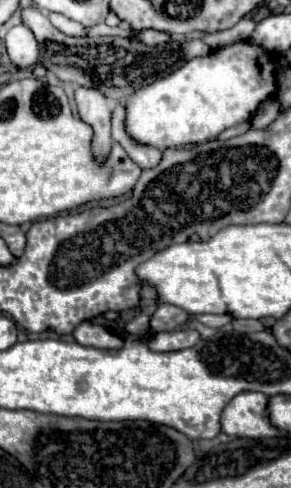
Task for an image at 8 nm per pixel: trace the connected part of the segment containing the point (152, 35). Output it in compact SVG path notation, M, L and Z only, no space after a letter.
M139 30L133 36L129 36L129 40L139 40L141 44L147 44L147 46L157 46L157 44L171 42L171 38L163 32L159 32L159 30Z

